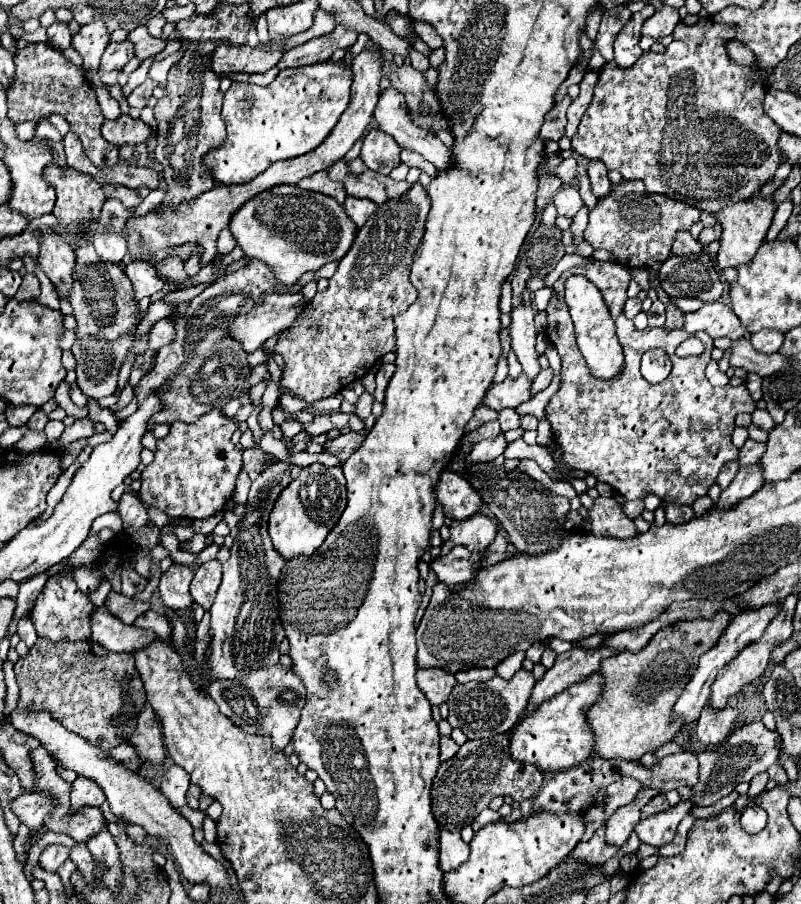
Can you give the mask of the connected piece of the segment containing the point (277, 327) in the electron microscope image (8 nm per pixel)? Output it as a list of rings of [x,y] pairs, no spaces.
[[[269,294],[265,302],[233,320],[229,334],[237,338],[245,352],[257,350],[265,340],[285,332],[303,310],[307,310],[303,294]]]

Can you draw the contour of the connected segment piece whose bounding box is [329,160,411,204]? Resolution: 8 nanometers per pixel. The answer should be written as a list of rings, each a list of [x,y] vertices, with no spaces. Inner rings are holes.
[[[337,160],[329,168],[329,176],[331,176],[331,180],[343,182],[347,188],[347,194],[351,194],[355,198],[373,200],[375,204],[385,204],[387,200],[391,200],[395,196],[403,196],[403,192],[407,192],[407,188],[411,188],[411,184],[407,180],[395,182],[391,176],[383,176],[383,174],[371,172],[371,170],[365,170],[363,174],[359,174],[359,178],[355,178],[353,174],[349,174],[343,160]]]

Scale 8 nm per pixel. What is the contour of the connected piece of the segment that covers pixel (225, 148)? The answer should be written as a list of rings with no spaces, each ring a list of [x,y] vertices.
[[[323,62],[297,68],[281,70],[269,86],[255,86],[247,82],[233,82],[225,92],[223,100],[223,120],[227,124],[227,138],[219,148],[211,148],[207,156],[203,156],[203,166],[211,172],[213,180],[221,186],[245,184],[253,180],[261,172],[265,172],[273,162],[297,158],[315,150],[325,136],[333,130],[339,116],[349,104],[349,86],[351,86],[351,70],[343,68],[343,62]]]

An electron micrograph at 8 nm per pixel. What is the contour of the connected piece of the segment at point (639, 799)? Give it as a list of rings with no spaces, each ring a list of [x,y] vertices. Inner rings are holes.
[[[641,788],[633,802],[625,804],[623,808],[617,808],[617,810],[613,812],[613,816],[609,816],[607,826],[605,826],[605,840],[607,840],[607,844],[617,846],[617,848],[625,846],[629,834],[631,834],[633,828],[635,828],[635,824],[641,820],[641,818],[639,818],[641,808],[643,808],[655,794],[659,794],[659,792],[661,792],[661,790]]]

